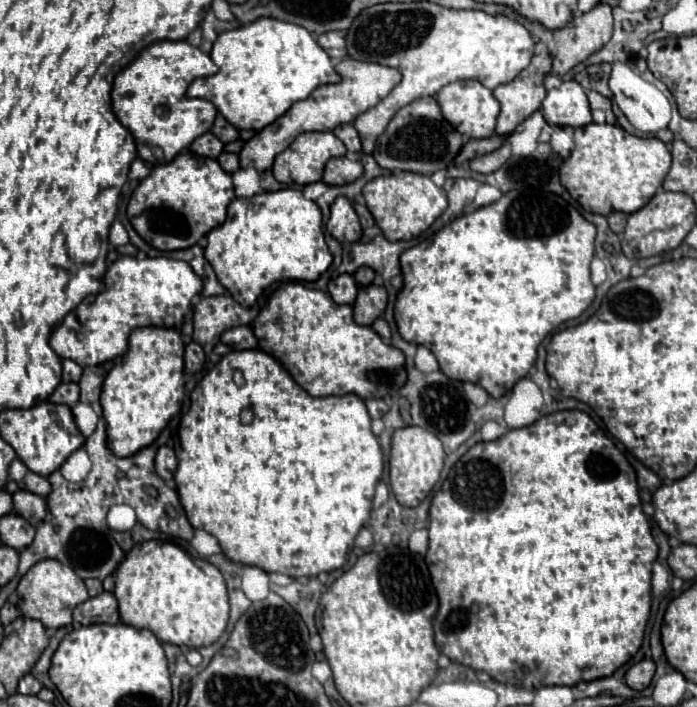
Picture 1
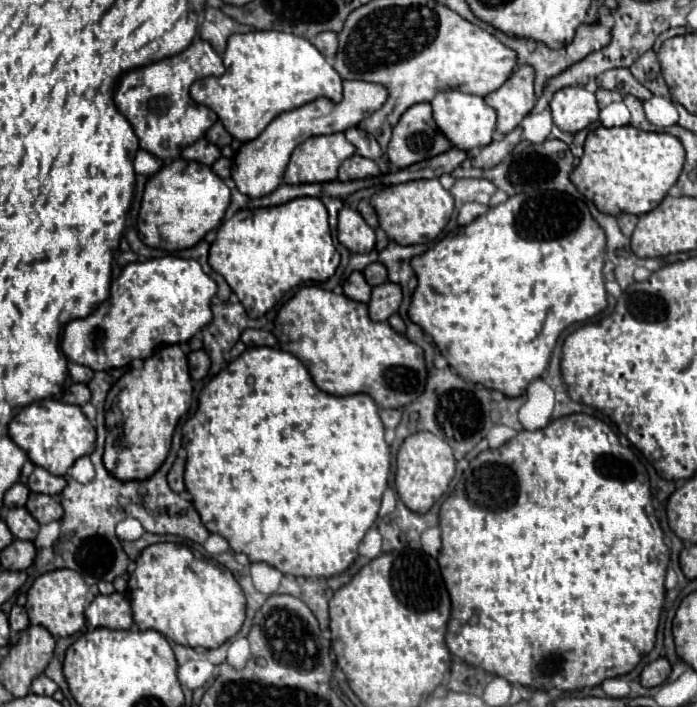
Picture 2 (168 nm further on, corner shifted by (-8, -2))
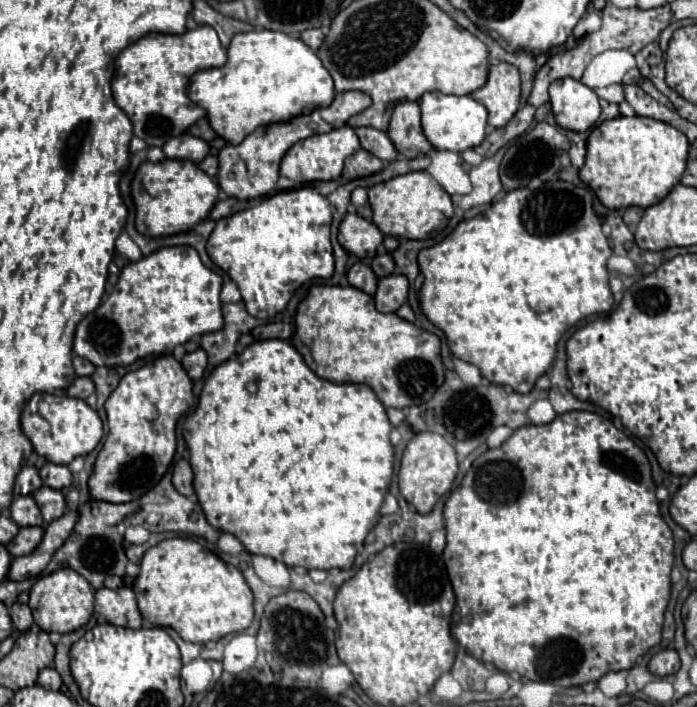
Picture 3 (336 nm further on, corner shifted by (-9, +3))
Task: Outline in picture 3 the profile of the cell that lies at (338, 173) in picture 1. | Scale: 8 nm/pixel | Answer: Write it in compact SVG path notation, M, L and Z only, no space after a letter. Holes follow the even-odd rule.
M363 148L357 150L355 154L351 154L347 160L345 160L345 170L343 170L343 180L349 182L349 180L355 180L355 178L363 178L363 176L371 176L375 172L379 172L383 168L383 162L365 152Z

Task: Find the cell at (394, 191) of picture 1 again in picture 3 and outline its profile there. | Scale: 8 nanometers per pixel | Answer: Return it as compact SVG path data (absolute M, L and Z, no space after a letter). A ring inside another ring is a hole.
M425 170L409 172L403 176L391 178L387 182L375 184L373 188L369 188L369 202L373 210L373 222L377 224L377 228L381 228L381 232L395 238L423 240L431 232L445 228L453 216L451 196Z

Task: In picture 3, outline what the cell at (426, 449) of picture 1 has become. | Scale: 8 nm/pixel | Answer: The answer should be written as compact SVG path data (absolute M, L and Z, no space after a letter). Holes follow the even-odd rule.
M419 432L415 434L401 458L401 470L399 470L399 490L401 496L417 508L419 514L429 514L435 502L447 494L453 486L453 480L457 476L457 454L455 448L435 432Z

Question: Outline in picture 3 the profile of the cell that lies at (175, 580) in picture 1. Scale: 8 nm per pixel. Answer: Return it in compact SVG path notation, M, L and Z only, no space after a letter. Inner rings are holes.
M169 538L149 548L139 564L139 576L135 578L133 592L137 596L139 612L145 620L155 626L173 628L187 642L215 642L231 632L243 632L253 620L253 594L245 578L235 566L225 564L219 556L203 548L199 542L189 538Z

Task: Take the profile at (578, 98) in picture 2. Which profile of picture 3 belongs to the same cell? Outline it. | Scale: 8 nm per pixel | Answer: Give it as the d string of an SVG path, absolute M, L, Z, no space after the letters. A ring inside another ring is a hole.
M573 78L555 80L549 86L555 120L565 130L585 132L595 126L601 114L599 96L595 90Z

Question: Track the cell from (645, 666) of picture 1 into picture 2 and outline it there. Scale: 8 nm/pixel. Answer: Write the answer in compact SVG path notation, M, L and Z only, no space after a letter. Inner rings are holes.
M660 657L660 659L656 659L656 661L652 661L652 663L648 663L648 665L644 667L644 671L642 671L642 675L640 675L640 683L642 683L644 687L662 685L662 683L668 679L670 671L672 671L672 667L670 667L668 659L666 659L666 657Z

